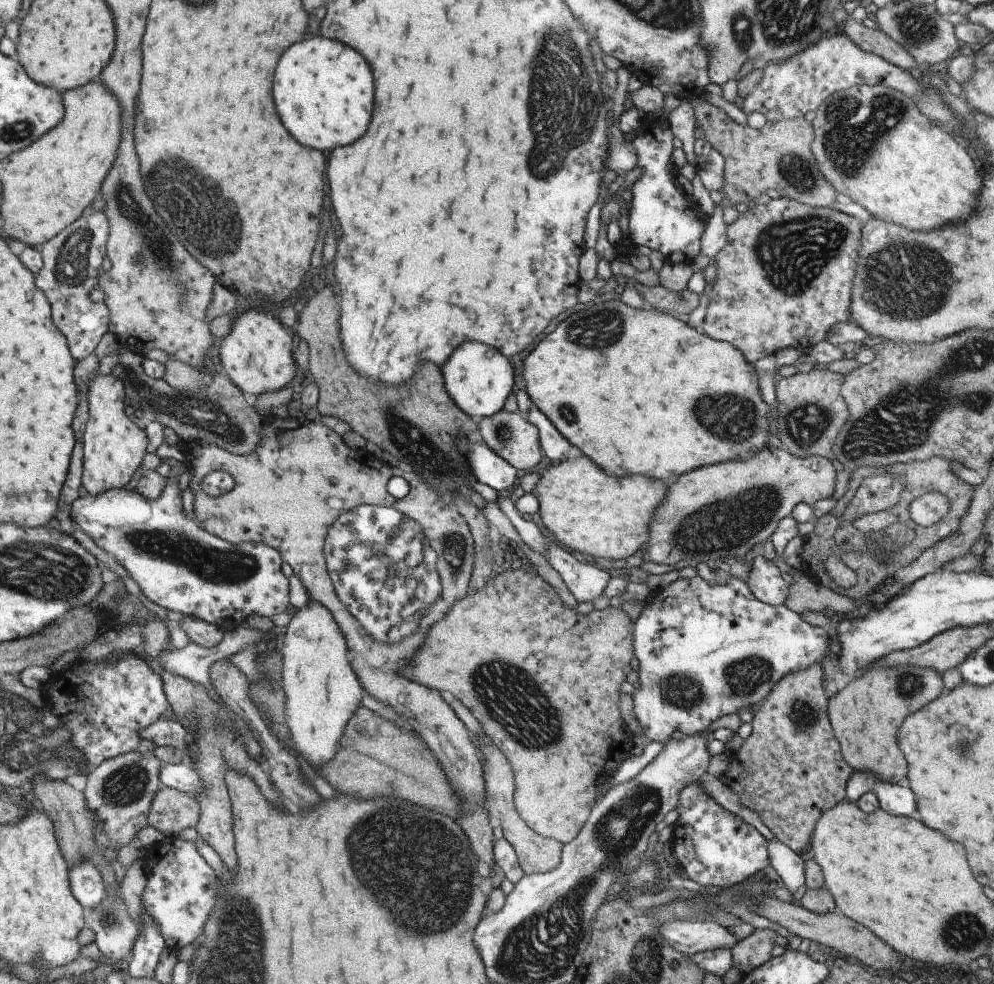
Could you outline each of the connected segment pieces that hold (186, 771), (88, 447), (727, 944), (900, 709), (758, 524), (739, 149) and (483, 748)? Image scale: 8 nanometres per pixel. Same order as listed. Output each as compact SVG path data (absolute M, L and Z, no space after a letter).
M186 761L180 764L164 763L160 779L163 787L177 788L195 798L204 791L204 784L198 770Z
M114 371L109 374L98 374L88 386L86 394L89 407L89 420L86 426L82 448L83 475L81 484L91 495L101 495L111 489L123 489L133 474L143 468L143 460L147 454L150 438L139 425L133 424L133 418L127 416L127 387L122 378Z
M670 920L658 926L658 933L671 949L689 956L715 949L731 950L737 938L723 926L712 921Z
M877 663L868 669L863 669L863 674L857 676L845 685L843 689L837 691L833 696L828 696L826 711L830 722L833 736L840 746L840 753L843 760L853 769L853 771L869 771L876 777L884 781L897 782L905 776L907 766L905 760L897 748L895 742L895 730L903 722L903 718L925 706L944 691L941 683L940 673L933 669L921 668L917 665L899 665L896 667L886 667Z
M764 444L749 459L707 465L676 476L666 486L664 501L656 506L648 520L648 539L642 548L641 562L674 566L681 560L711 563L720 559L731 562L738 569L749 549L769 539L777 523L789 516L798 502L812 507L817 500L830 498L835 474L828 458L819 455L796 457L784 448Z
M686 94L685 102L690 102L696 127L703 132L703 141L723 155L724 183L721 191L723 198L733 205L739 202L750 204L753 198L766 194L767 190L775 190L781 197L810 207L829 207L833 204L837 191L829 186L829 182L825 182L825 178L821 178L820 170L810 152L810 142L813 138L812 123L804 117L777 122L766 120L761 128L753 129L748 125L737 124L721 109L705 102L701 96Z
M485 734L475 735L482 757L484 767L485 800L487 800L487 812L493 824L499 825L502 837L511 845L519 866L525 875L531 873L553 870L560 861L562 844L552 838L542 837L520 818L514 809L512 794L514 791L512 768L505 755L493 744L493 741Z

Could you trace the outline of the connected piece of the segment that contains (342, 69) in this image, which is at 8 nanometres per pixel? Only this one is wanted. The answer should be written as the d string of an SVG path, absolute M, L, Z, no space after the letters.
M323 36L309 38L283 54L277 68L275 98L287 130L303 146L331 152L367 134L375 108L375 80L367 60L353 48Z

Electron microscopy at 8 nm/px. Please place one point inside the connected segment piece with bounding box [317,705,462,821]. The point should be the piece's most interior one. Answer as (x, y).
(377, 756)

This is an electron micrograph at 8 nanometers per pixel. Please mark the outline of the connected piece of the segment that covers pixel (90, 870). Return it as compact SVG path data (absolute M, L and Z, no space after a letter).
M90 859L71 866L71 884L75 895L87 910L96 909L107 892L100 868Z

